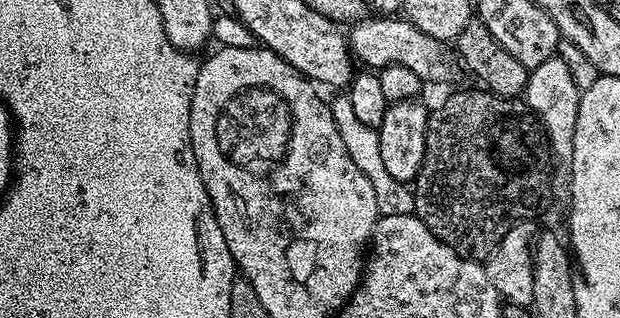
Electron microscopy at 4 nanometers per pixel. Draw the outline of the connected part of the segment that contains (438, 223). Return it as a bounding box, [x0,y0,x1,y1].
[413,90,549,260]

